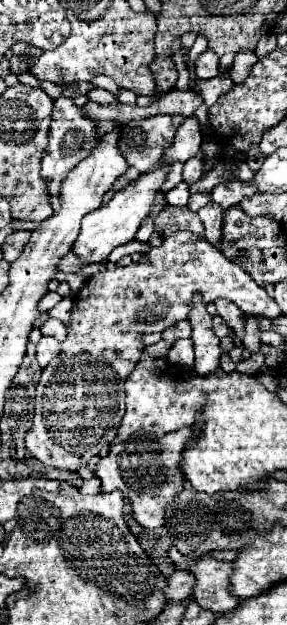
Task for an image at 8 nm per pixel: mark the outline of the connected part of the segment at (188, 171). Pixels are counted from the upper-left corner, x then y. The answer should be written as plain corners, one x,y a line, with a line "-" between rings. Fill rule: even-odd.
199,157
189,159
183,167
183,179
191,185
191,183
197,183
201,177
203,177
203,161

